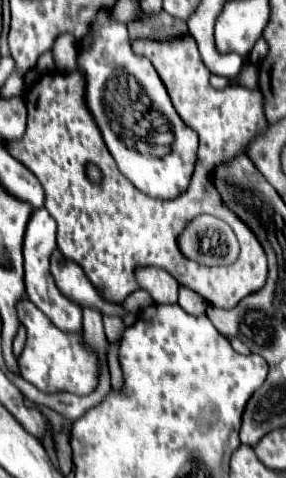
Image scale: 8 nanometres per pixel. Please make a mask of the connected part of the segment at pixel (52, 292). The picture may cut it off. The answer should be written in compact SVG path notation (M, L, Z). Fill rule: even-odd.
M36 209L30 217L26 235L24 235L24 285L28 299L60 329L70 333L82 333L82 307L60 293L52 275L50 275L50 253L56 249L56 221L48 215L48 211Z

